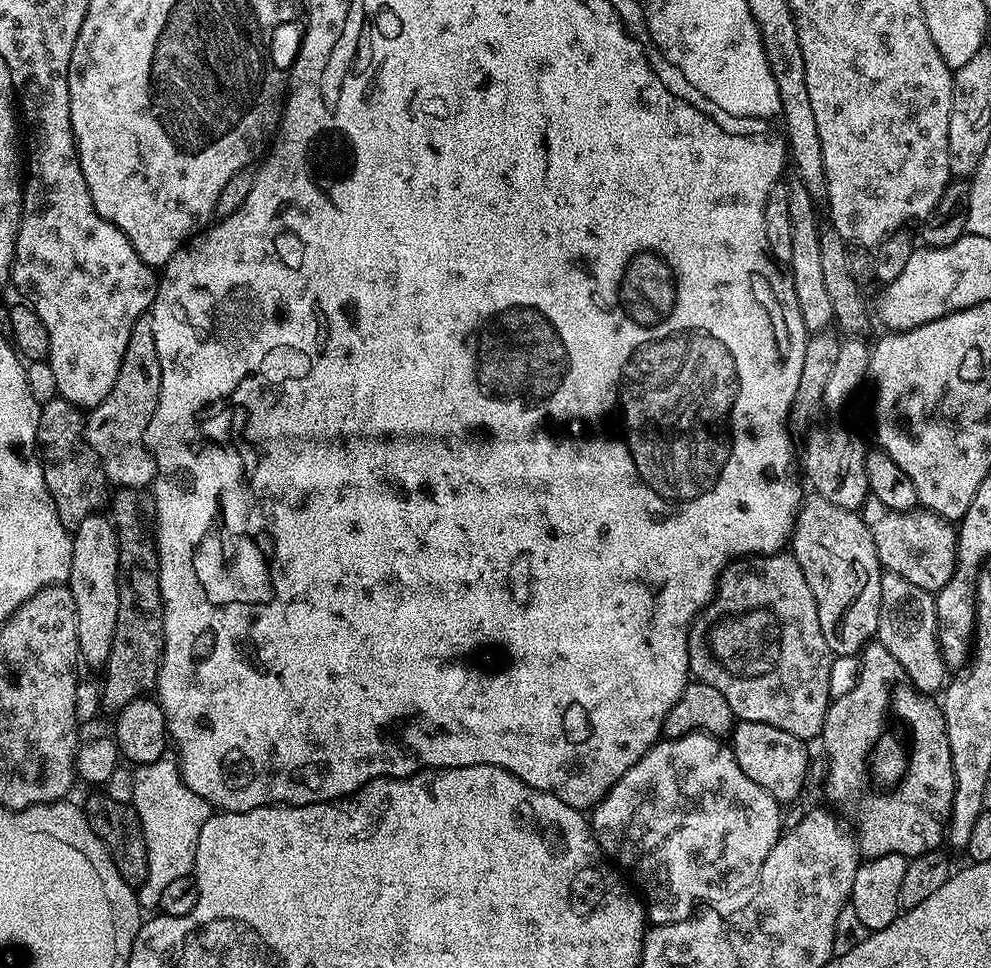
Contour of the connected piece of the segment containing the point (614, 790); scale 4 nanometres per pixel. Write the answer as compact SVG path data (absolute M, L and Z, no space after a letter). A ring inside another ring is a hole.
M692 732L677 740L661 739L641 760L634 762L634 766L630 766L630 770L626 770L626 774L622 774L622 778L618 778L618 782L607 792L603 800L591 809L590 823L594 838L605 857L609 861L615 862L621 869L624 867L636 879L635 887L642 893L647 919L652 924L673 924L689 920L699 909L696 908L699 904L720 906L716 904L724 904L727 900L734 899L739 892L746 891L745 893L747 893L759 881L762 862L766 862L766 854L770 854L770 850L774 850L774 846L780 841L782 835L780 811L782 811L781 805L773 796L766 794L766 790L762 790L762 786L758 786L758 782L750 782L750 778L746 778L746 774L742 774L742 766L738 766L731 747L723 739L710 736L707 732Z

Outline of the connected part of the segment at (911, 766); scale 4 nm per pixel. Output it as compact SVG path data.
M879 638L869 640L860 649L858 659L860 662L860 673L856 679L854 690L850 690L850 694L842 694L842 698L832 700L828 706L828 713L826 714L826 722L824 723L824 731L822 733L825 752L823 755L826 757L828 779L824 781L822 791L837 804L837 806L835 805L837 809L844 808L847 804L854 803L855 800L860 800L860 813L856 816L856 824L854 823L854 835L861 857L873 860L886 854L898 854L899 856L911 858L921 856L927 852L937 851L941 847L940 843L943 845L946 840L948 821L951 818L955 792L954 768L951 765L950 745L947 742L946 726L943 722L941 705L935 699L916 691L915 686L908 680L906 670L902 670L902 666L898 666L898 662L894 659L894 654L890 654L890 650L886 650L886 646L882 646Z

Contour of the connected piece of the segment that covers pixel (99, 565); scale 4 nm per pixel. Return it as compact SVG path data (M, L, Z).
M93 514L74 529L71 537L72 561L66 586L74 598L80 660L92 668L103 669L114 642L114 626L118 626L120 544L116 541L116 527L107 515Z

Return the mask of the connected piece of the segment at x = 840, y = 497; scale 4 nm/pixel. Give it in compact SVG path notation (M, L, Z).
M840 420L818 424L807 433L808 445L804 448L804 456L802 452L802 472L808 475L812 483L811 491L826 498L826 502L834 502L834 506L842 506L851 512L863 509L870 495L864 465L866 447L860 441L859 434Z

